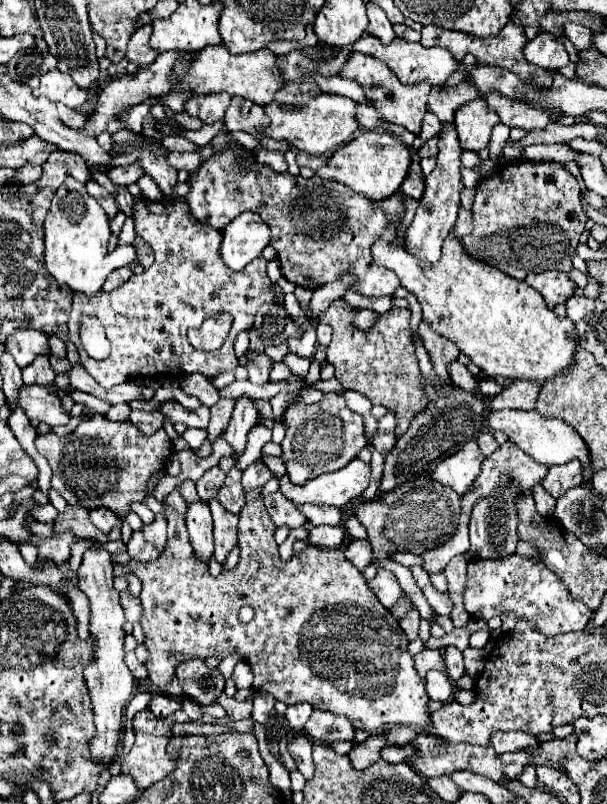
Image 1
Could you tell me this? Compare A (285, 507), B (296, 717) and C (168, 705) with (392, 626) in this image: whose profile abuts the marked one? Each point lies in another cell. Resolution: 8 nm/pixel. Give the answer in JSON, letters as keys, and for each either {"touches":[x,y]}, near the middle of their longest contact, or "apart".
{"A":{"touches":[268,514]},"B":{"touches":[302,702]},"C":{"touches":[166,694]}}

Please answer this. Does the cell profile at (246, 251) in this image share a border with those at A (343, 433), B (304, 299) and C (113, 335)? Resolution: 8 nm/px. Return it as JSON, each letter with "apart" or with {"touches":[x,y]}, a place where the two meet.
{"A":"apart","B":"apart","C":{"touches":[227,264]}}

